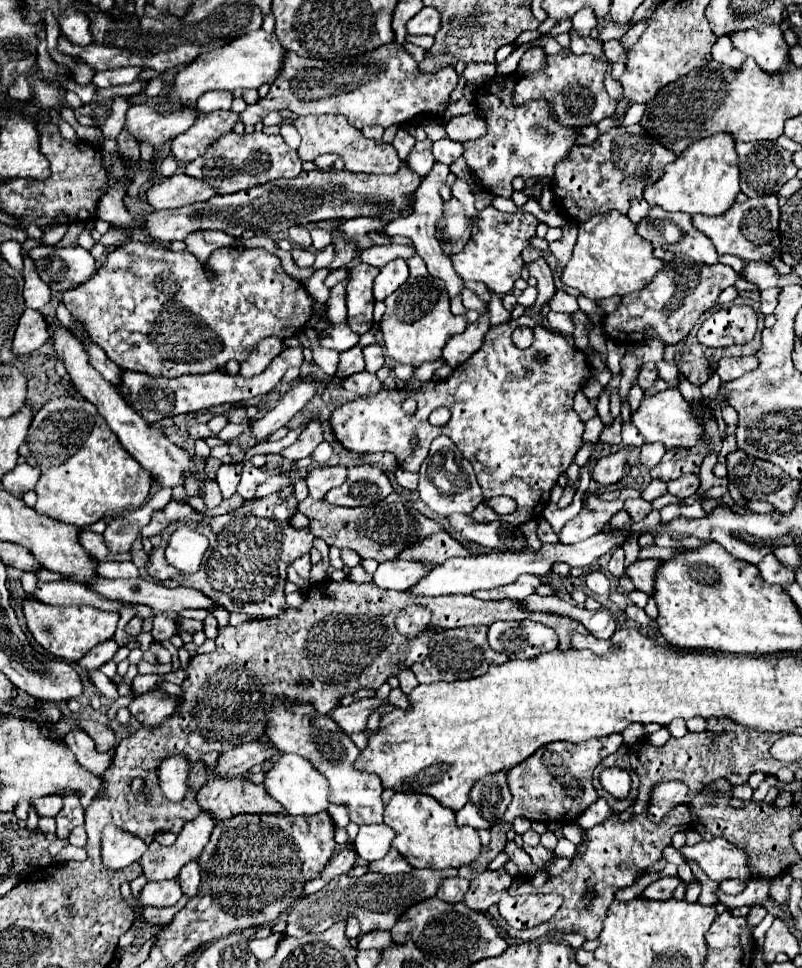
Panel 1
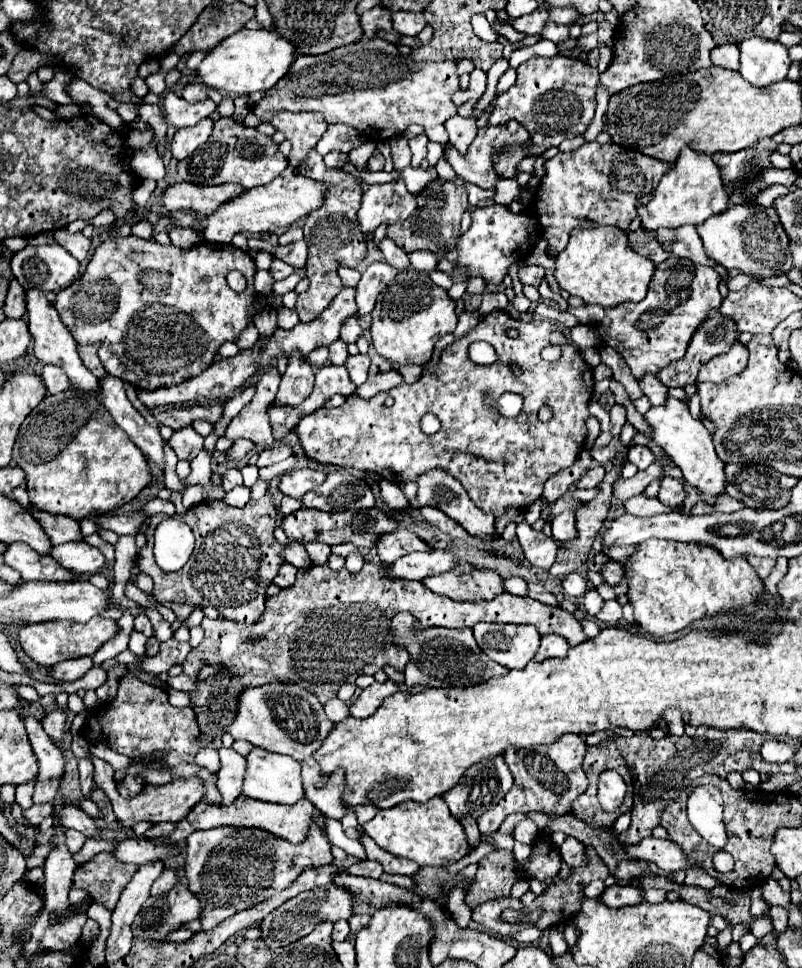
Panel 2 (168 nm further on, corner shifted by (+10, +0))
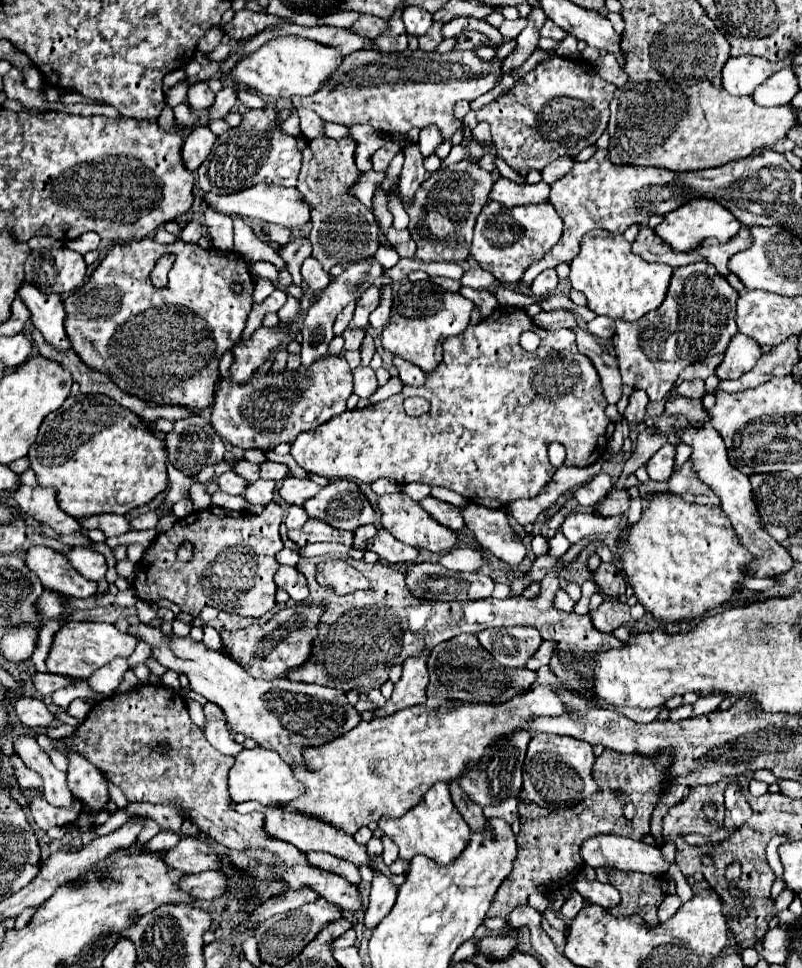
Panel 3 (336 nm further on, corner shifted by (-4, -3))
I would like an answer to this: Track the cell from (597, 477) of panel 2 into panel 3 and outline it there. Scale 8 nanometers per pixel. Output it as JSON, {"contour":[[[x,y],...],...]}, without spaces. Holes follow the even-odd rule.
{"contour":[[[599,473],[595,475],[591,481],[587,481],[585,485],[581,485],[573,497],[583,505],[583,507],[593,507],[595,503],[599,503],[613,487],[613,479],[607,473]]]}

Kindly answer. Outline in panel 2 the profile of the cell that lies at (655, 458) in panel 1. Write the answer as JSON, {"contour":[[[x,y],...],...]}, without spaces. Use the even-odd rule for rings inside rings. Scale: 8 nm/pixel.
{"contour":[[[633,446],[633,448],[629,450],[627,460],[633,462],[639,470],[645,470],[645,468],[649,468],[657,458],[655,458],[655,454],[653,454],[647,446]]]}

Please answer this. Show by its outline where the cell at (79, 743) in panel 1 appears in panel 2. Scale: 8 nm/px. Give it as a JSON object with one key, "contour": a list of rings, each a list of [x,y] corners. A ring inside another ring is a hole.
{"contour":[[[57,709],[53,710],[53,712],[49,712],[49,714],[45,714],[45,716],[43,716],[43,720],[41,720],[41,724],[43,724],[45,732],[47,732],[51,738],[61,740],[61,738],[65,738],[65,736],[67,736],[67,730],[65,730],[65,710]]]}

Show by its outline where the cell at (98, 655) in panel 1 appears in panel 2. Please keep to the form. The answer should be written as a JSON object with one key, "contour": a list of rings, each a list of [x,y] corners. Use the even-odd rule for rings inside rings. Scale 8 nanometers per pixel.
{"contour":[[[79,658],[79,660],[69,660],[69,662],[61,662],[55,664],[53,668],[49,668],[49,676],[55,682],[73,682],[79,680],[89,668],[93,668],[91,658]]]}

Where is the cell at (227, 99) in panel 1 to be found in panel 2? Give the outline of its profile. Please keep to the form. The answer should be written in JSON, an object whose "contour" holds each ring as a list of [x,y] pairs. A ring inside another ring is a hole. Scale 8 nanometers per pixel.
{"contour":[[[191,82],[191,84],[187,84],[187,86],[183,88],[183,98],[185,98],[187,102],[199,102],[199,100],[205,100],[205,98],[207,98],[207,92],[209,92],[209,88],[207,88],[205,84],[201,84],[201,82]]]}

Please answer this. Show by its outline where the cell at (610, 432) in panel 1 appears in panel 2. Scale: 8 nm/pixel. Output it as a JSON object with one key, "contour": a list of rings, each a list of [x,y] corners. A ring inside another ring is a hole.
{"contour":[[[615,404],[615,406],[609,410],[609,414],[611,414],[611,432],[613,432],[613,436],[617,438],[619,432],[621,432],[621,428],[623,428],[623,424],[625,424],[625,406]]]}

